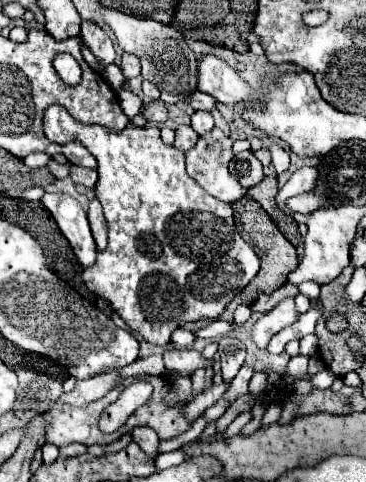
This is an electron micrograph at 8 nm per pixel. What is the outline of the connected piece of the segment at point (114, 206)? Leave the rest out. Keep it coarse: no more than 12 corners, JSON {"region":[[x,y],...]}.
{"region":[[45,110],[99,162],[109,246],[83,270],[163,346],[259,272],[231,206],[157,126]]}

